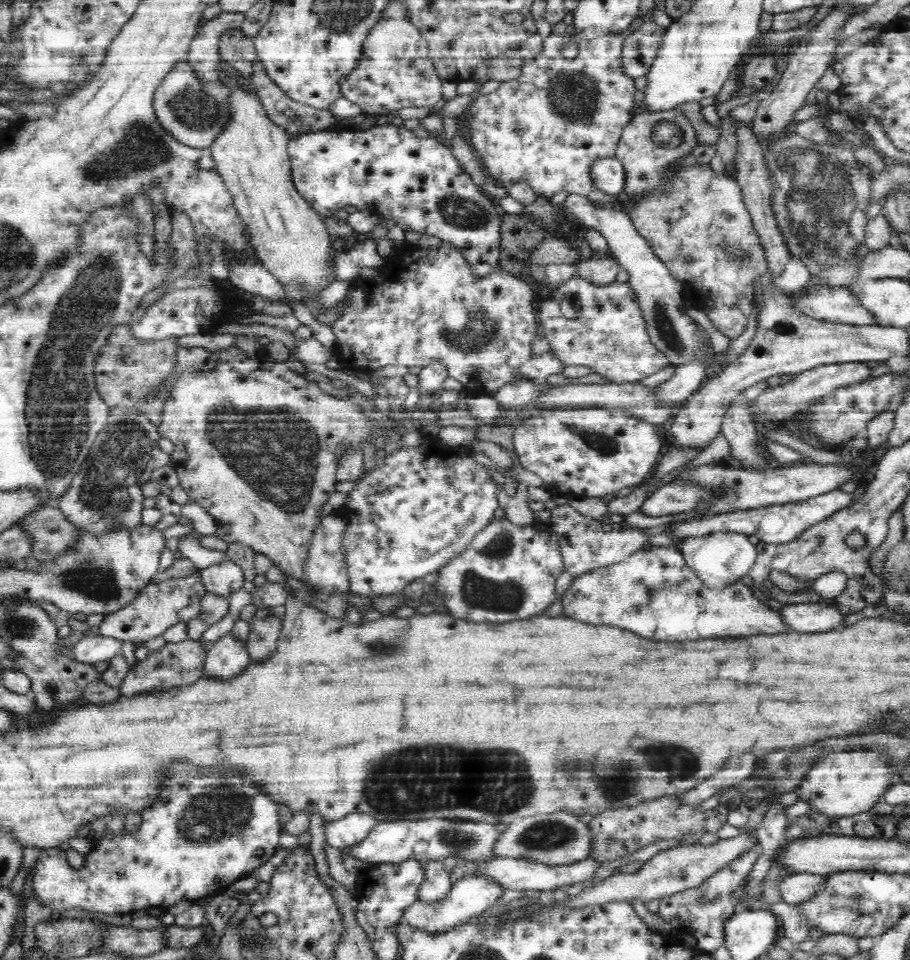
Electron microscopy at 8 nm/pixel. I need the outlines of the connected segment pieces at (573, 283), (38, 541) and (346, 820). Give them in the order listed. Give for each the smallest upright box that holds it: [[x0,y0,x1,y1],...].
[[540,275,667,384],[12,506,80,562],[325,812,378,850]]

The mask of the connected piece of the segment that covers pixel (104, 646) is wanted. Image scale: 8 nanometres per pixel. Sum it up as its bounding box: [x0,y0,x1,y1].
[69,634,122,665]

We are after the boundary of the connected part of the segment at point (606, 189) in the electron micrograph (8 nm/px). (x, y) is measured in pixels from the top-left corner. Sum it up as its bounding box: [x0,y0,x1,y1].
[590,157,626,196]

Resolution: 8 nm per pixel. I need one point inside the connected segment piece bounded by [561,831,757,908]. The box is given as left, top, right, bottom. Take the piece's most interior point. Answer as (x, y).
(673, 870)

